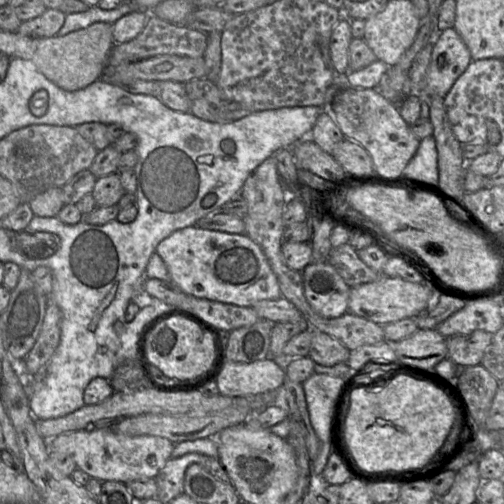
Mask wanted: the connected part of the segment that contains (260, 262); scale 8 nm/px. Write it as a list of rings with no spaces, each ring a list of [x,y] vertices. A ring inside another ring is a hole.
[[[189,226],[163,239],[156,253],[164,261],[170,281],[187,295],[243,307],[282,297],[266,256],[245,233],[231,234]]]

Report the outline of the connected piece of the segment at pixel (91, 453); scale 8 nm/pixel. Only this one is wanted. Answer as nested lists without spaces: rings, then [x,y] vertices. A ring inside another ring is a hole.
[[[112,427],[79,430],[60,434],[48,440],[50,452],[61,452],[73,456],[77,468],[91,478],[102,482],[119,481],[127,483],[140,478],[155,478],[171,458],[174,443],[159,436],[127,436],[115,432]]]

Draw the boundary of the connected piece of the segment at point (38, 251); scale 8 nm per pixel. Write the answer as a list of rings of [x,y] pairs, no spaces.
[[[20,231],[12,233],[12,244],[30,258],[48,258],[60,246],[60,238],[49,232],[29,233]]]

